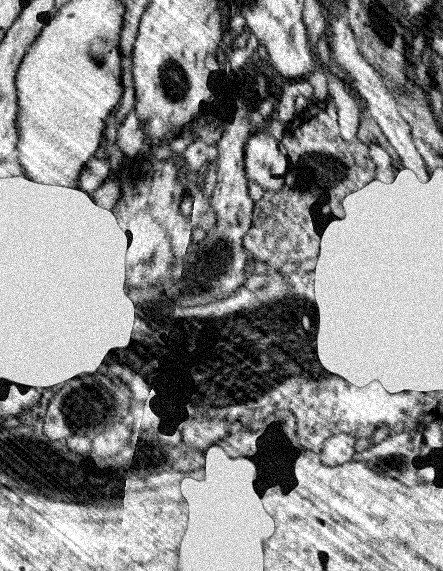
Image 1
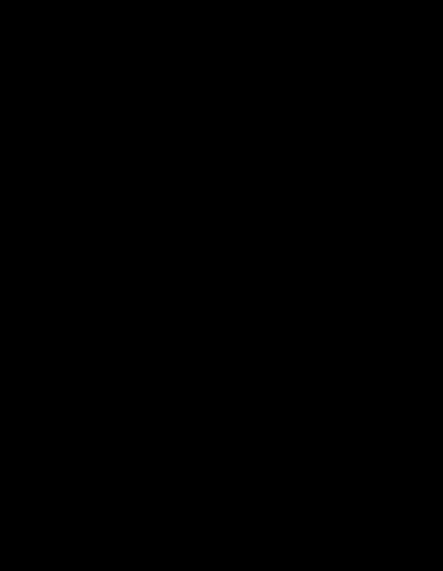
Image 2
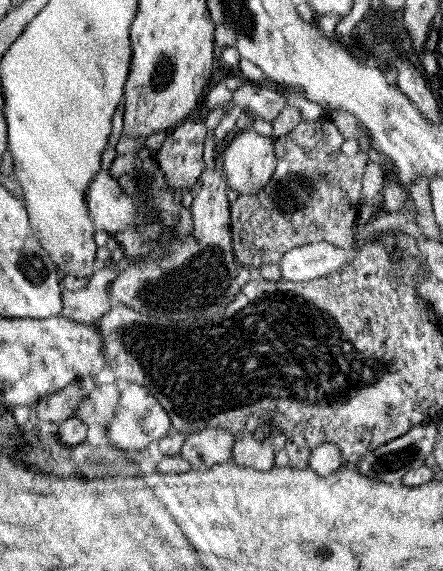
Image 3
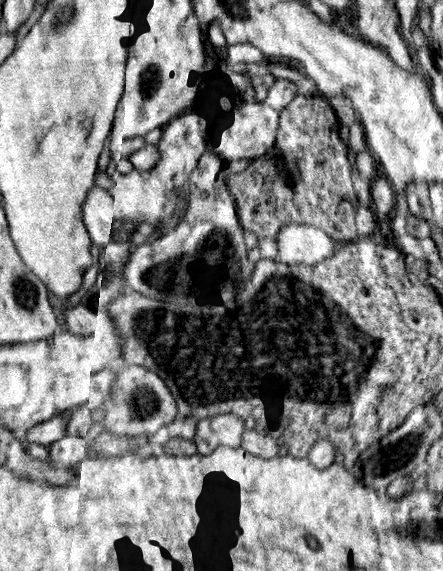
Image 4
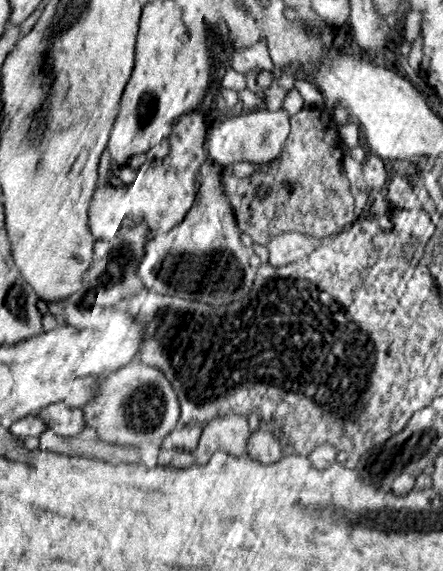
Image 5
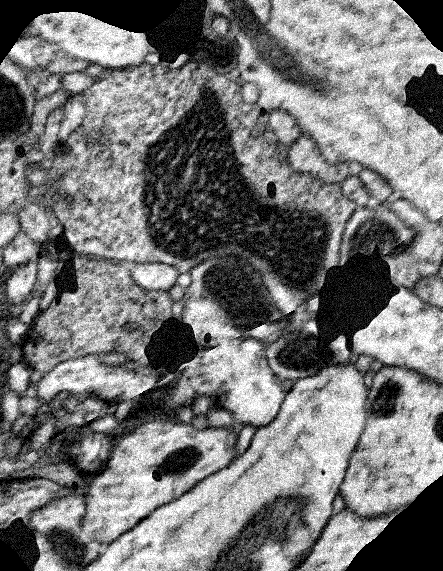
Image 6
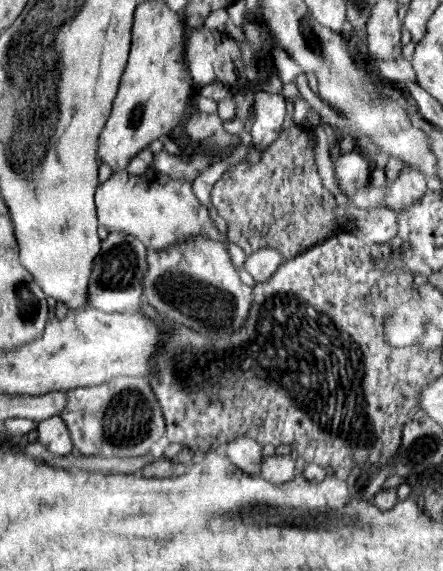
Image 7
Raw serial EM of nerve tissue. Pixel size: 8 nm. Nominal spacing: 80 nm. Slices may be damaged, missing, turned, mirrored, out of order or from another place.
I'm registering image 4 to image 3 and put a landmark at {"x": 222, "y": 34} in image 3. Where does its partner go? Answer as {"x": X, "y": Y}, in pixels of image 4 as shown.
{"x": 216, "y": 24}

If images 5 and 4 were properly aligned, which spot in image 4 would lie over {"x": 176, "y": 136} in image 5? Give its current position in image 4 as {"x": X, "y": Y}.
{"x": 170, "y": 141}

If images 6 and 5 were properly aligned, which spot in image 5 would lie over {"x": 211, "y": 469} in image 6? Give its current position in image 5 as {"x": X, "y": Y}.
{"x": 113, "y": 132}

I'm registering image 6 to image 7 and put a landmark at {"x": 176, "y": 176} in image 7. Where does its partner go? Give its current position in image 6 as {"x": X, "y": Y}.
{"x": 197, "y": 379}

